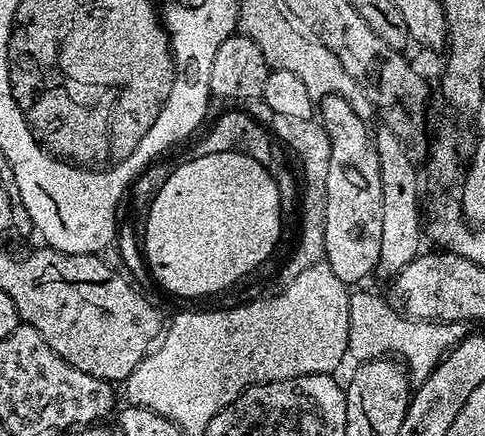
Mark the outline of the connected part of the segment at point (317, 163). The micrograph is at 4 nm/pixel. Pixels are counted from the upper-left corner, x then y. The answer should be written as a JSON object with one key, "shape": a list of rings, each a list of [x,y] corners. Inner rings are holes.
{"shape":[[[273,115],[272,133],[275,138],[288,150],[289,156],[296,162],[300,174],[300,196],[302,208],[302,230],[298,233],[298,242],[294,245],[294,254],[287,259],[279,271],[278,277],[283,286],[290,285],[300,271],[308,271],[308,267],[323,264],[326,255],[326,196],[328,195],[328,167],[332,159],[332,139],[326,126],[317,116],[300,119],[289,115]]]}

